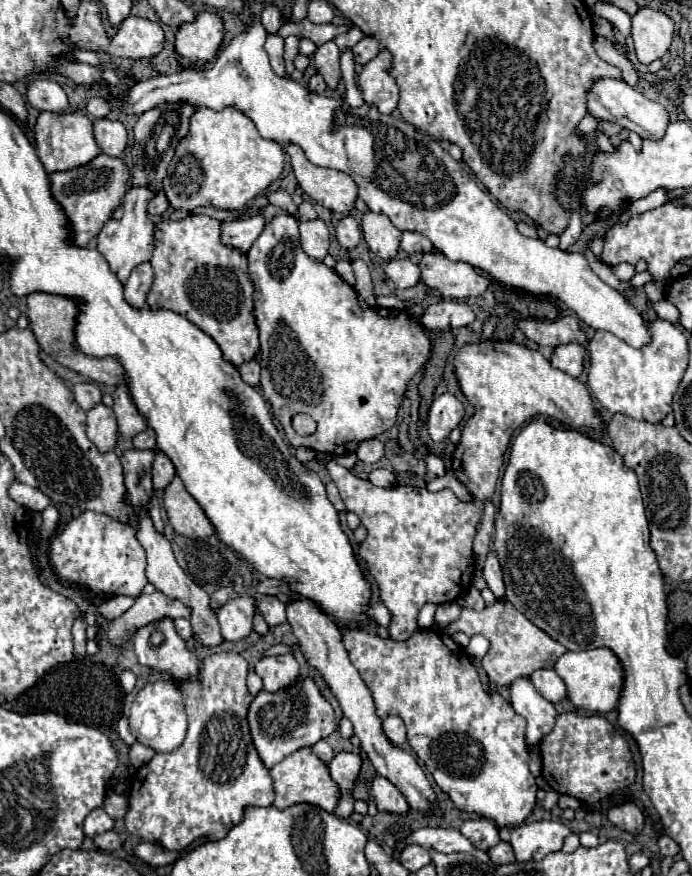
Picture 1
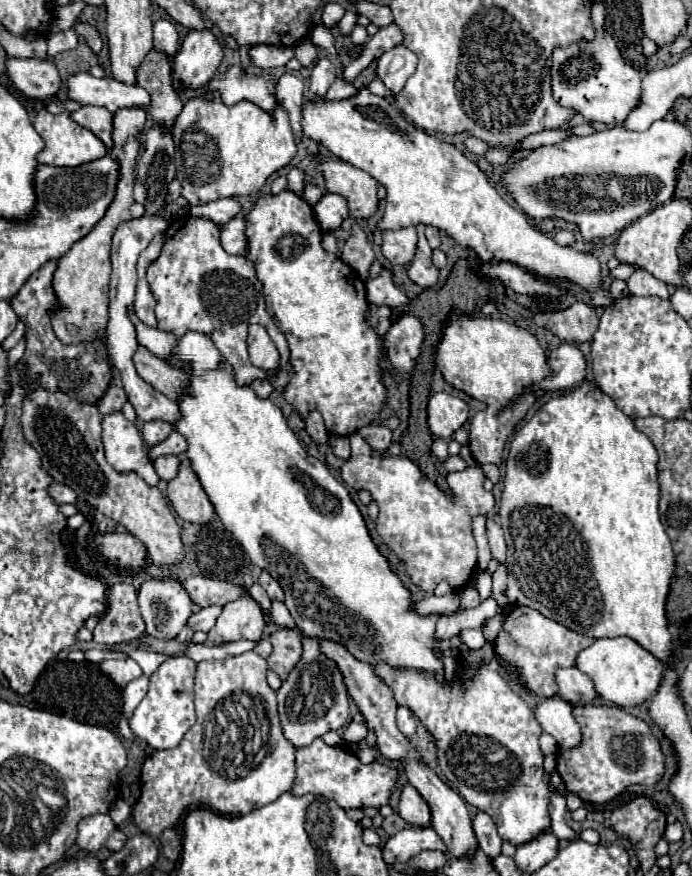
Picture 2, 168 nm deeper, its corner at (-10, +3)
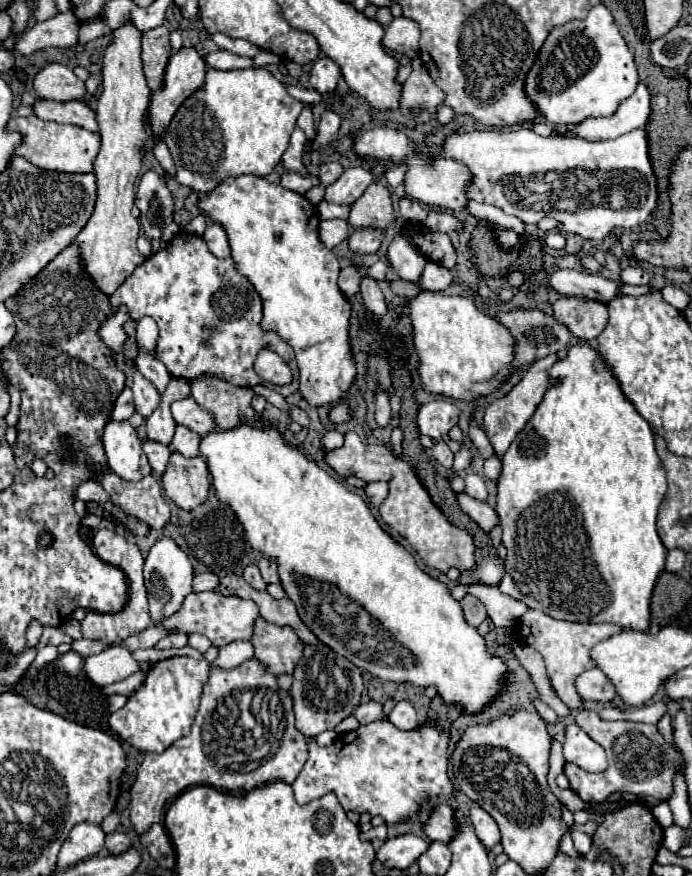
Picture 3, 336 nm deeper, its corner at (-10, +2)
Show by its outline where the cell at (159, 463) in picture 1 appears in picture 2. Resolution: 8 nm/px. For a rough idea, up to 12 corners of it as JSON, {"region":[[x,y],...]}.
{"region":[[162,456],[154,460],[154,470],[162,480],[178,474],[180,458]]}

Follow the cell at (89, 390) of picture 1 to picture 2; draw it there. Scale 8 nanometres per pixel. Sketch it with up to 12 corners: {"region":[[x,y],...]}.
{"region":[[110,384],[96,402],[100,414],[122,410],[126,392]]}

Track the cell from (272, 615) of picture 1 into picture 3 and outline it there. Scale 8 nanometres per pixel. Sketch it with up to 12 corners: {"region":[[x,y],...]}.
{"region":[[266,555],[258,561],[266,583],[278,583],[278,565]]}

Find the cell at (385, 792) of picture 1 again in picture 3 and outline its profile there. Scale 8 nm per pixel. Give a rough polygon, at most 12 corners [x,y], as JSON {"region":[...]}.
{"region":[[448,803],[438,805],[424,829],[432,841],[456,837],[456,817]]}

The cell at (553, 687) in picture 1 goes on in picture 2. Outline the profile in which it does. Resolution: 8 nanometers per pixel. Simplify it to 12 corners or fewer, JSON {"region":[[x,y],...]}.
{"region":[[574,666],[556,672],[558,696],[570,704],[598,698],[590,678]]}

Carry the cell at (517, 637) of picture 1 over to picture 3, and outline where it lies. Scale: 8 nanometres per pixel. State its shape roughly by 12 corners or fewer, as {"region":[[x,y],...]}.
{"region":[[530,609],[516,637],[542,653],[554,691],[582,707],[574,683],[614,623],[570,623]]}

